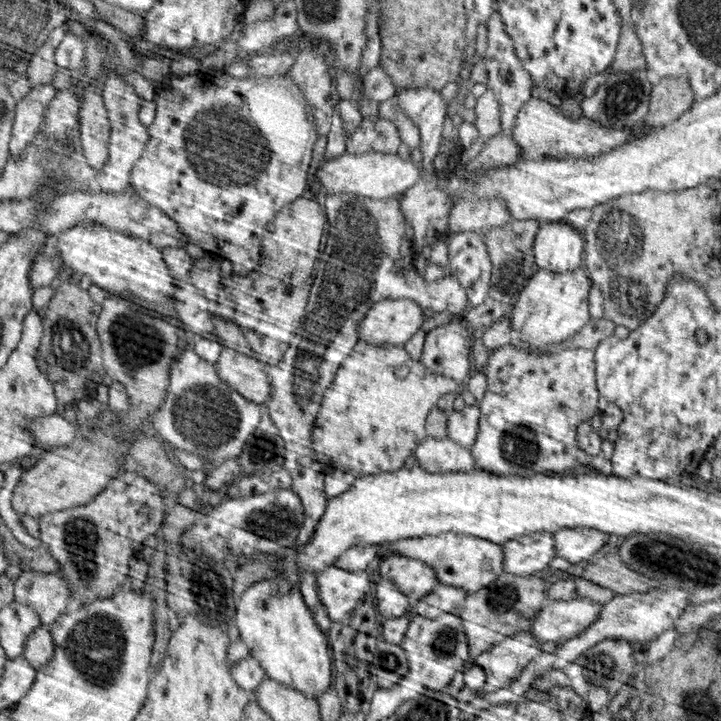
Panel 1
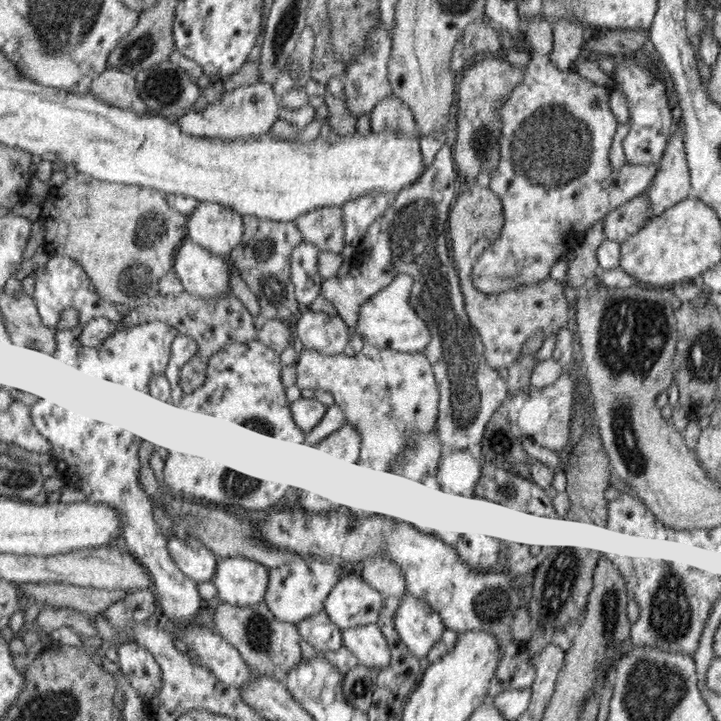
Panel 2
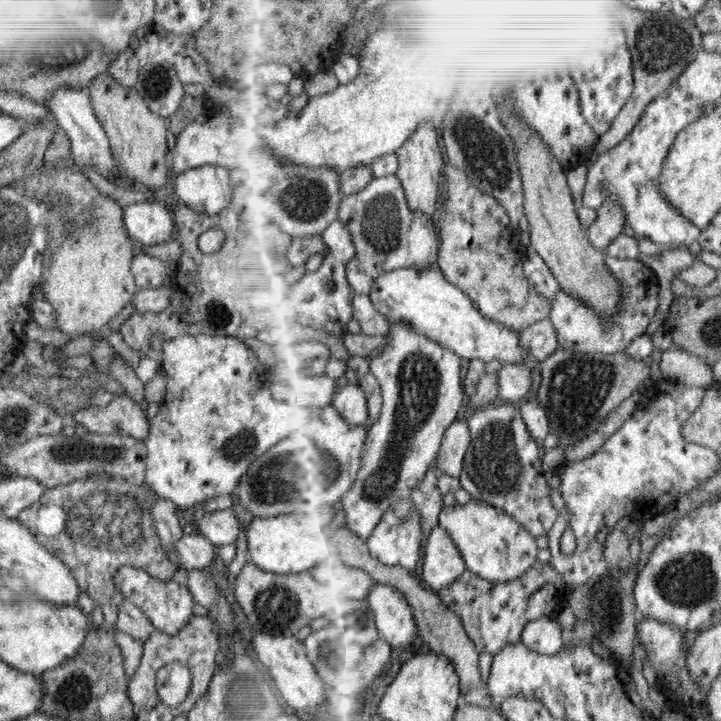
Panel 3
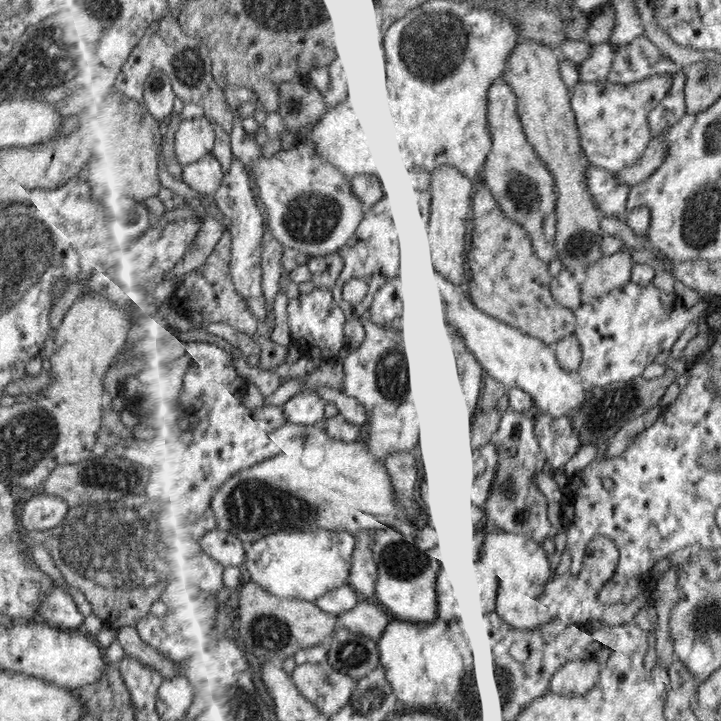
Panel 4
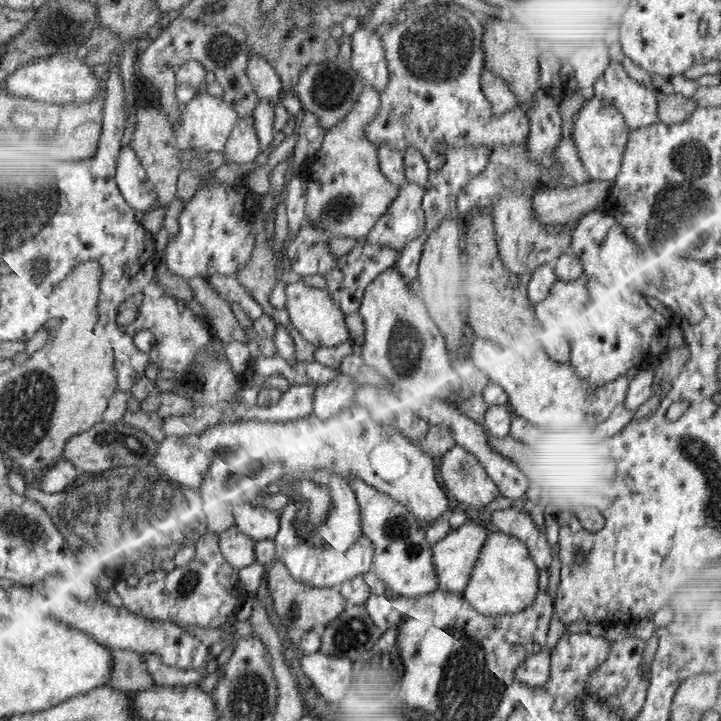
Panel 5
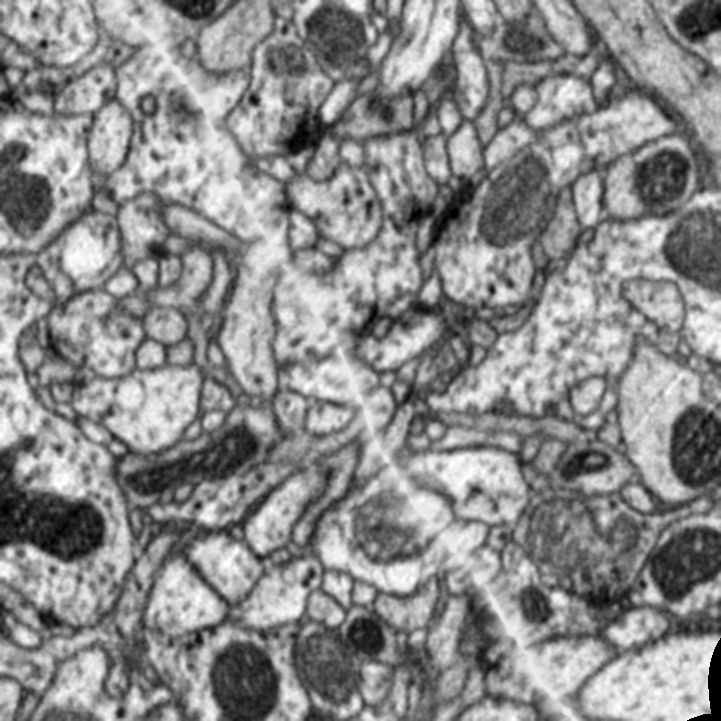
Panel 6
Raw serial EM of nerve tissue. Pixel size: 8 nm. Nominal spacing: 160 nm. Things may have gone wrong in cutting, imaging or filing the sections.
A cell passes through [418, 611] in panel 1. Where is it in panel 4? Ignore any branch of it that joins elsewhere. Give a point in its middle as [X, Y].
[368, 619]

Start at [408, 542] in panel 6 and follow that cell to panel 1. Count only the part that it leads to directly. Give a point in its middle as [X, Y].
[527, 555]

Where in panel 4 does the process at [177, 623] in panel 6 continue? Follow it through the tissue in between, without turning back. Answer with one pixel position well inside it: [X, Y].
[513, 571]

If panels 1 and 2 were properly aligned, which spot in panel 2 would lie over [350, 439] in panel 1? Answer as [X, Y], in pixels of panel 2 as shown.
[414, 436]

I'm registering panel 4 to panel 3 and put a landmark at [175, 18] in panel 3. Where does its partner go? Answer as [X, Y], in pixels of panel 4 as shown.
[172, 21]

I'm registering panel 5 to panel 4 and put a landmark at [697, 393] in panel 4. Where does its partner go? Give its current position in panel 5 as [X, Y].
[686, 404]

